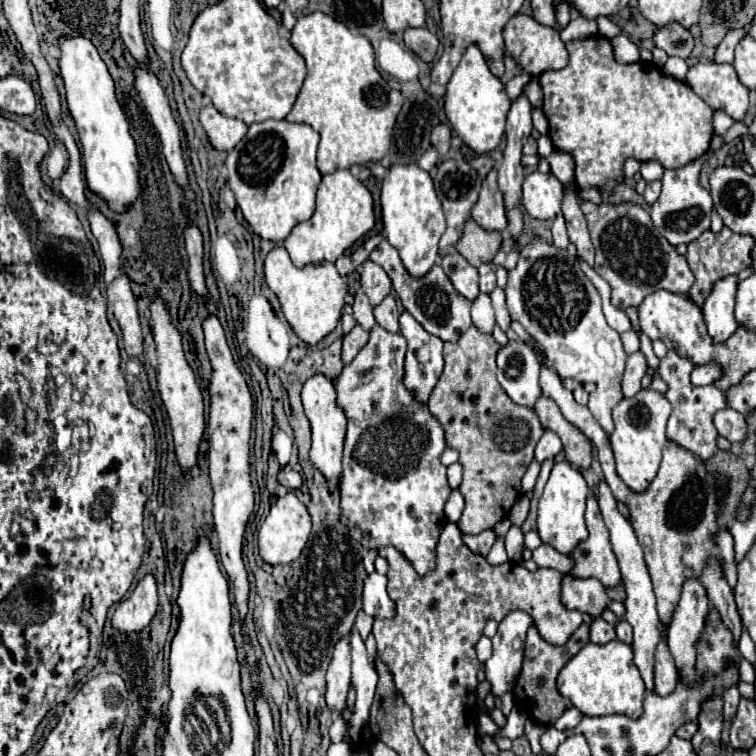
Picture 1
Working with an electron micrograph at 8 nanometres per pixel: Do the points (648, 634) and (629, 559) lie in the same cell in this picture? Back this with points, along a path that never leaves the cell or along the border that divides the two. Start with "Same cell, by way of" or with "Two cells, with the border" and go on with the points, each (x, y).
Same cell, by way of (649, 605)

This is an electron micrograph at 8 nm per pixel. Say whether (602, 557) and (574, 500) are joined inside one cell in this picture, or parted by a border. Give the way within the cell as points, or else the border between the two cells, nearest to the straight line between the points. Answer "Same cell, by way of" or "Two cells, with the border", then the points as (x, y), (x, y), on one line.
Two cells, with the border (570, 555), (581, 542), (588, 538), (584, 513), (586, 510), (586, 499), (588, 498), (588, 493), (591, 492)

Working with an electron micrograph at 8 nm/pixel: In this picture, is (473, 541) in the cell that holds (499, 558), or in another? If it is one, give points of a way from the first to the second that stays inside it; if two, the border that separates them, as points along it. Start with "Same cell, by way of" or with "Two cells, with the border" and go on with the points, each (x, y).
Two cells, with the border (486, 557), (489, 553), (489, 550), (491, 550), (491, 548), (493, 547), (493, 544), (495, 544), (495, 542), (499, 539)

